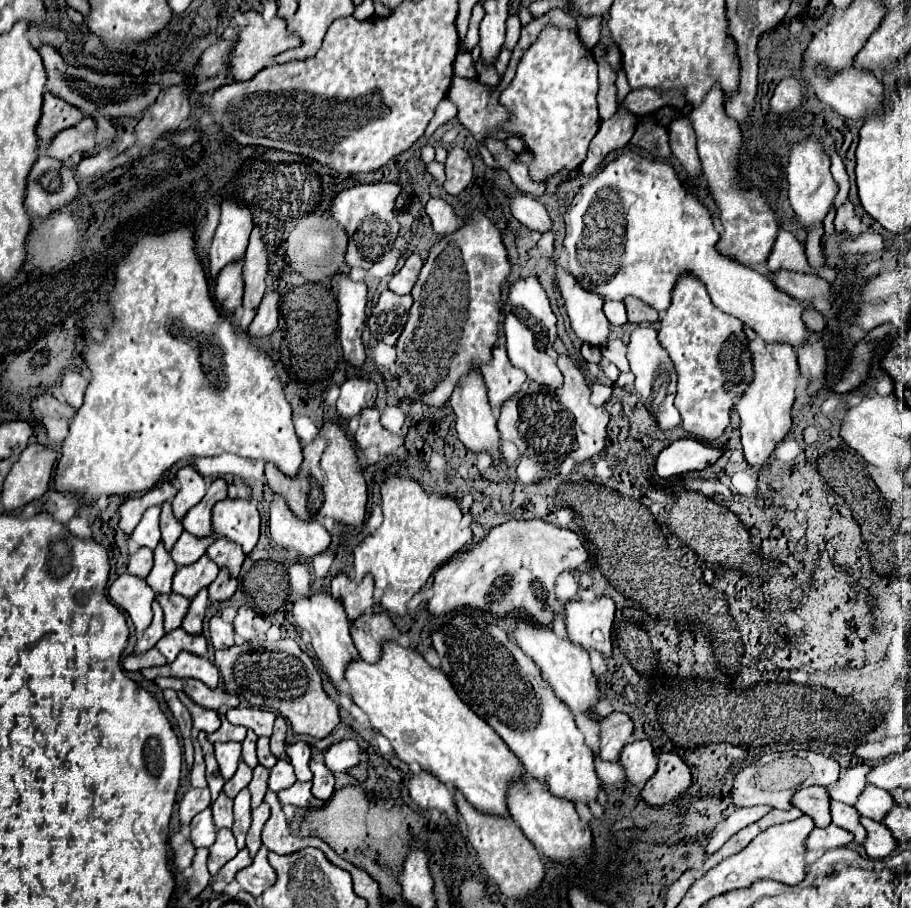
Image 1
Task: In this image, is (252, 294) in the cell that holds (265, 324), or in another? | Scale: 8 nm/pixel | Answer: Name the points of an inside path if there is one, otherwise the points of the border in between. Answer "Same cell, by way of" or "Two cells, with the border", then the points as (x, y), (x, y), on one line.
Two cells, with the border (246, 332), (256, 316), (266, 291), (270, 287)

